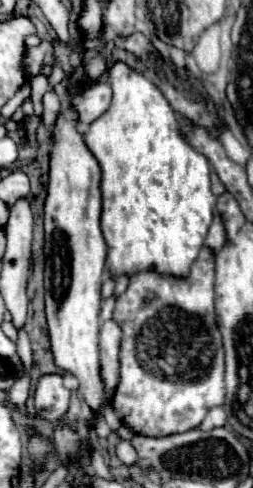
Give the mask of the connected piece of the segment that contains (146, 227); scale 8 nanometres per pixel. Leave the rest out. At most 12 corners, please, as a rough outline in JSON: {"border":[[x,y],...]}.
{"border":[[125,63],[85,143],[113,279],[189,275],[209,161]]}

